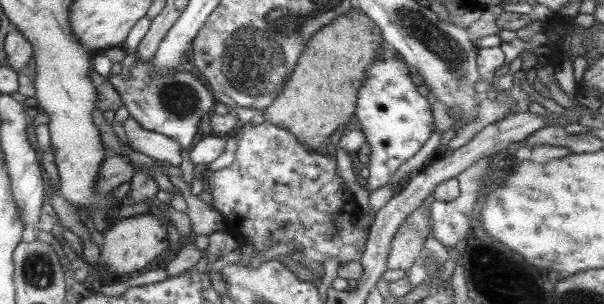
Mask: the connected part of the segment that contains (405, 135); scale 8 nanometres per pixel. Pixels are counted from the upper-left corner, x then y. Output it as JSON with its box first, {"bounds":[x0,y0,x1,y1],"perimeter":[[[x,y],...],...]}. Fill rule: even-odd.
{"bounds":[353,44,435,192],"perimeter":[[[382,44],[381,53],[377,56],[377,61],[366,70],[364,84],[357,94],[353,119],[357,118],[360,131],[371,148],[367,166],[369,175],[366,179],[368,192],[386,185],[398,166],[414,156],[435,130],[427,97],[418,93],[417,86],[412,83],[406,70],[406,63],[396,53],[389,44]]]}

